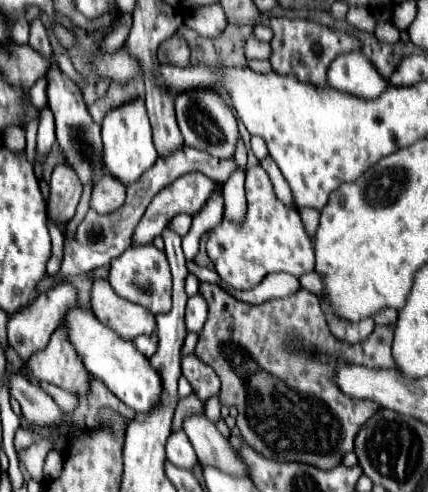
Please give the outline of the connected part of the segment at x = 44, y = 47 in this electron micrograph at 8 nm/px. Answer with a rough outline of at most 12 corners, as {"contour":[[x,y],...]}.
{"contour":[[40,18],[30,22],[28,44],[42,56],[52,56],[48,32]]}

